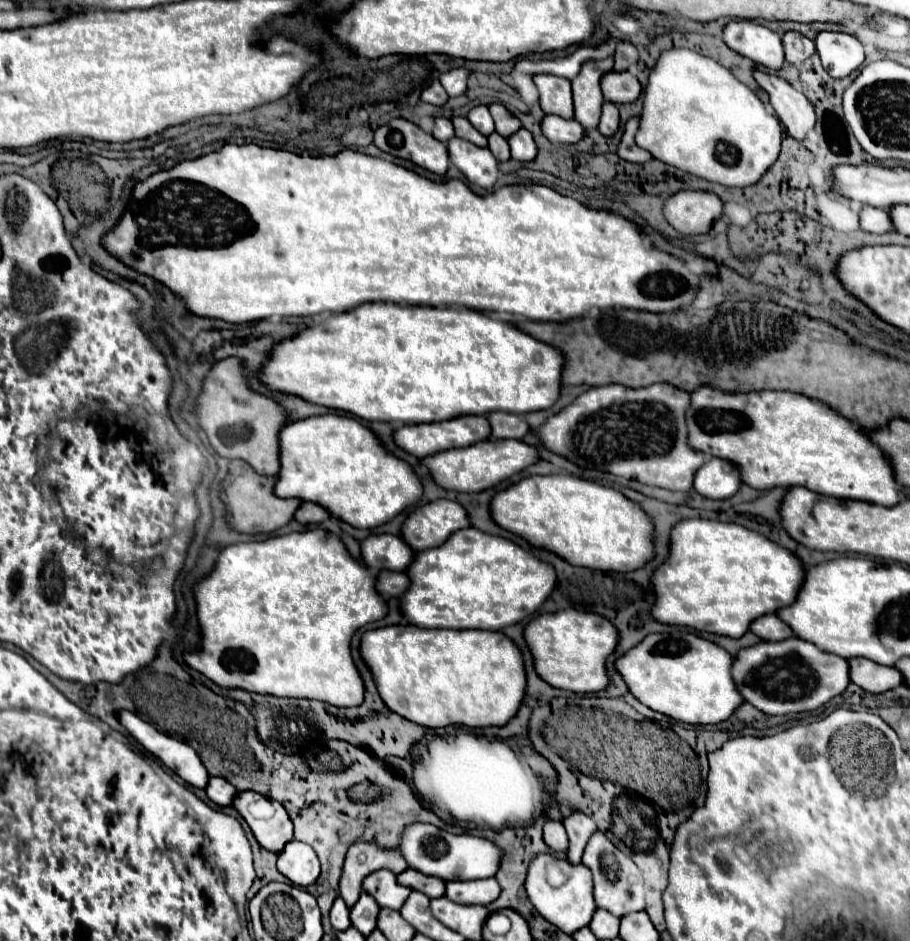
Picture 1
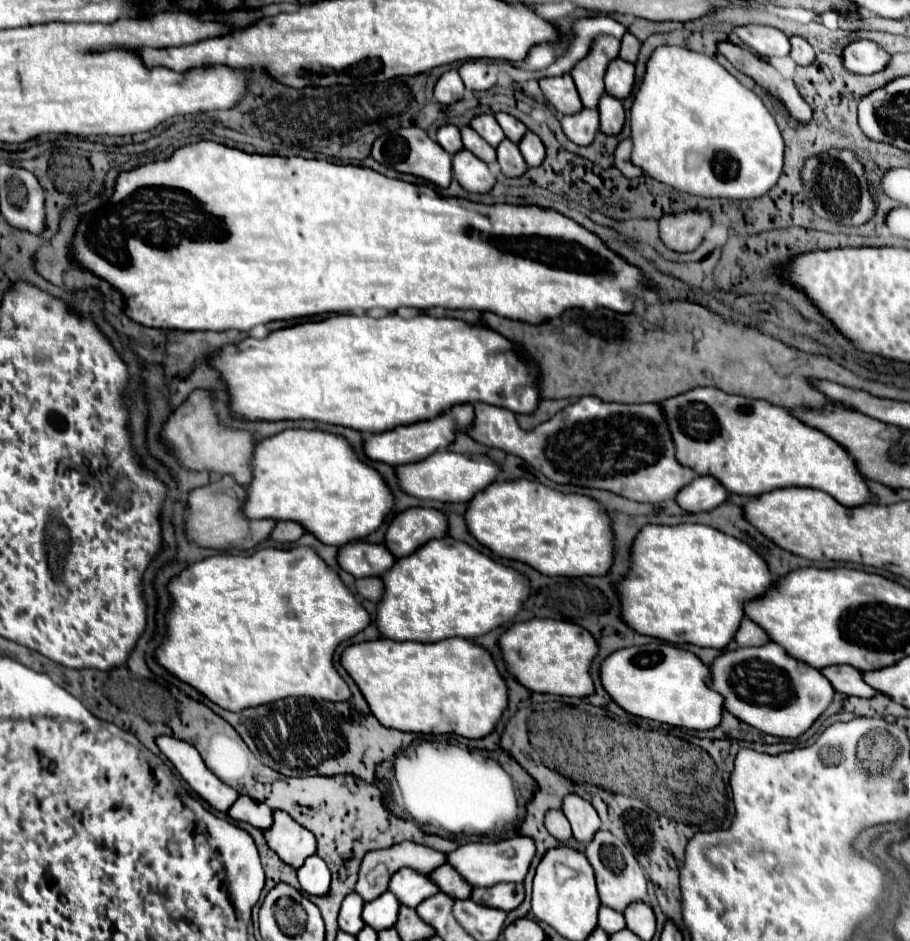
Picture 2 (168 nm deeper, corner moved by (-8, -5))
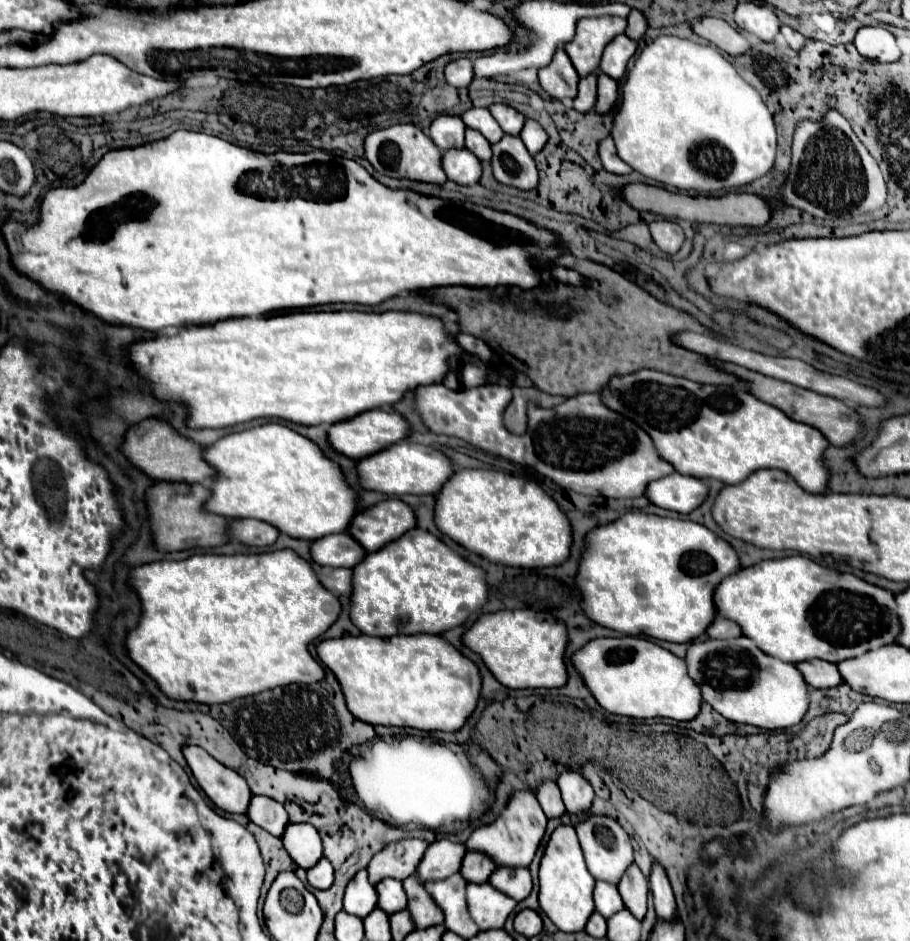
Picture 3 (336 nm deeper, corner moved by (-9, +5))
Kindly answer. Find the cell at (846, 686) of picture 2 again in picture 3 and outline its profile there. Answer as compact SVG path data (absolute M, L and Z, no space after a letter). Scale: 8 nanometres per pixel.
M813 659L813 661L803 661L797 663L797 669L801 669L801 673L805 673L805 679L809 681L809 687L835 687L843 683L843 677L837 669L835 663L829 661L821 661L821 659Z

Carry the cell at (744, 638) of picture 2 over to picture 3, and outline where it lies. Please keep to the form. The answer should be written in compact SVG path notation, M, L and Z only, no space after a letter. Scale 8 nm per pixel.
M717 617L717 621L713 621L713 625L709 627L707 635L713 639L735 639L735 637L741 637L743 631L735 621L725 619L725 617Z

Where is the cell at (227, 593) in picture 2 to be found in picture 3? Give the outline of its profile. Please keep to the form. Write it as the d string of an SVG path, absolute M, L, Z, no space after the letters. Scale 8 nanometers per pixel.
M293 549L253 555L205 553L183 561L155 561L133 569L131 585L141 597L143 619L127 635L129 655L173 699L193 699L207 705L231 703L265 689L325 679L325 669L309 653L309 643L337 621L341 603L321 585L311 563Z

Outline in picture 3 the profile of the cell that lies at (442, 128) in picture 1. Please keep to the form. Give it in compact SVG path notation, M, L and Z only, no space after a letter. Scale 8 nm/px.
M439 115L431 127L429 127L429 137L443 149L461 149L465 147L465 141L463 141L463 135L465 135L465 123L461 117L455 117L455 115Z

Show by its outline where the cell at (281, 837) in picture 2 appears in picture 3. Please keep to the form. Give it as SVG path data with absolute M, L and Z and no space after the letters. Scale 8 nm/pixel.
M289 823L285 827L281 841L283 841L283 847L287 849L287 853L291 855L291 859L303 869L313 867L319 861L319 857L323 857L321 837L313 825Z

